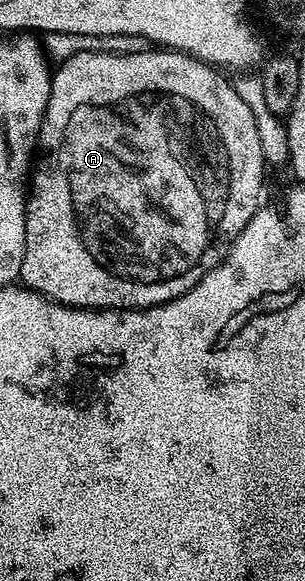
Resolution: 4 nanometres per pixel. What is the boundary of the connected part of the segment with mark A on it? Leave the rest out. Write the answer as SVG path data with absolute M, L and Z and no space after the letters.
M149 48L136 55L82 51L59 66L62 67L53 71L50 80L46 119L38 133L36 161L28 182L26 247L18 273L21 285L61 306L80 306L88 310L143 310L176 300L226 259L234 239L260 208L258 197L262 194L262 177L268 165L261 151L252 111L237 94L235 83L226 79L229 77L221 69L179 50Z

